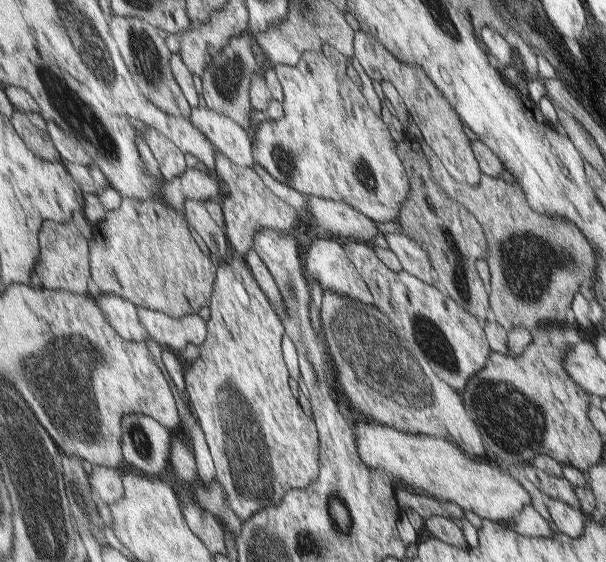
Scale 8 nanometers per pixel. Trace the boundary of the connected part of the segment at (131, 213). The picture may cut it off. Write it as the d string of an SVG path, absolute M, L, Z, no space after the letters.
M127 197L122 203L121 209L109 212L108 218L103 220L103 222L95 223L92 228L95 234L93 234L93 237L89 241L89 248L91 248L91 274L93 274L93 280L98 285L100 292L104 294L119 294L121 298L132 301L135 306L160 311L177 319L199 313L201 308L205 306L210 307L219 265L216 265L215 262L201 250L199 242L197 242L195 236L193 236L193 230L191 230L186 214L179 213L174 207L171 207L168 203L164 203L159 199L141 201Z

